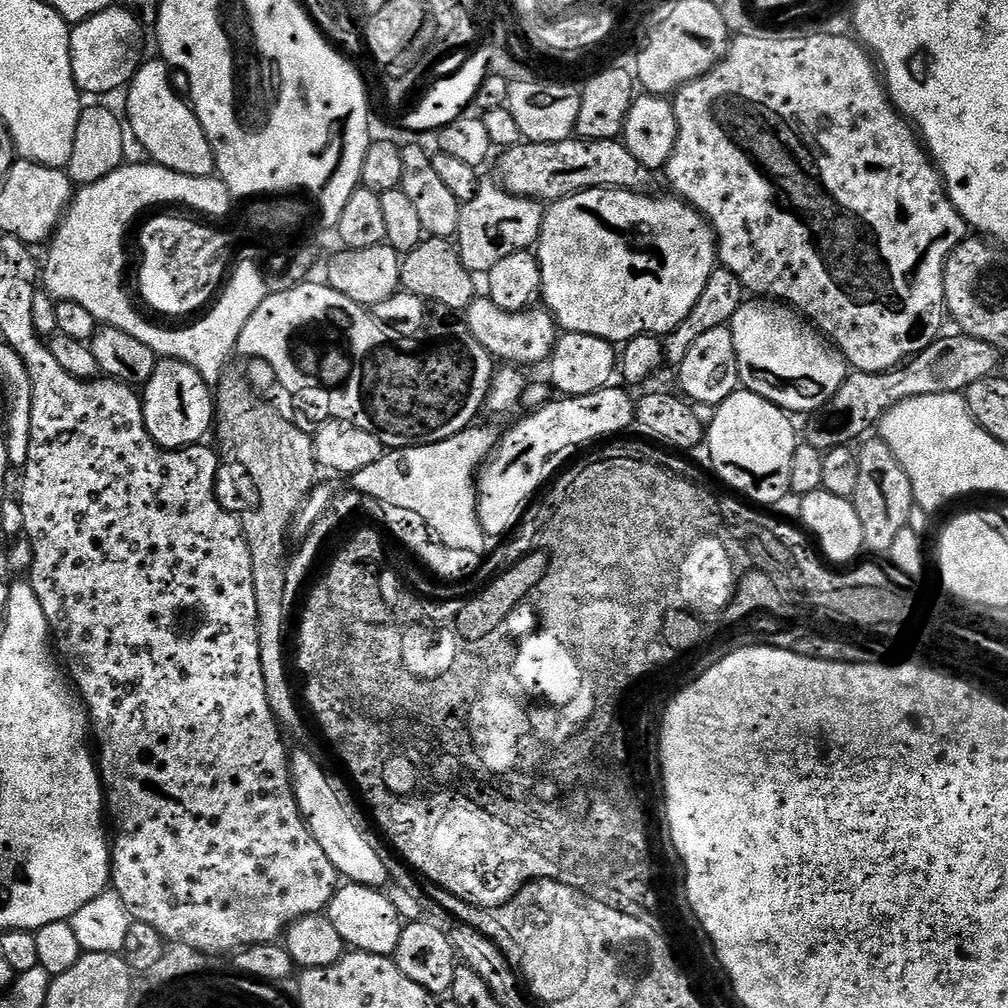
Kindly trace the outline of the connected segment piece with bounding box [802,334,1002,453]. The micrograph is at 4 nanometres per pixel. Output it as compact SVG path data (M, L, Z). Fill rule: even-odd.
M967 334L948 335L937 336L926 350L911 357L899 368L891 368L888 372L853 371L830 402L807 417L808 425L802 428L803 439L823 453L843 444L851 445L868 434L863 432L871 428L873 431L880 417L898 401L926 394L964 394L970 386L974 386L974 382L982 382L982 378L993 375L999 369L996 367L1000 364L1002 352L997 345Z

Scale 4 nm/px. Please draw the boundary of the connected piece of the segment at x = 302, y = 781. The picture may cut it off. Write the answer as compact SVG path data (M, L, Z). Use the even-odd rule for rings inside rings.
M293 751L290 756L290 771L292 789L300 813L304 815L310 834L314 834L318 846L322 846L326 858L334 862L337 873L345 881L353 884L365 884L371 888L383 889L389 883L388 868L384 865L379 850L368 841L367 834L356 825L356 820L348 813L347 806L340 801L340 796L336 793L335 786L328 781L323 766L310 753Z

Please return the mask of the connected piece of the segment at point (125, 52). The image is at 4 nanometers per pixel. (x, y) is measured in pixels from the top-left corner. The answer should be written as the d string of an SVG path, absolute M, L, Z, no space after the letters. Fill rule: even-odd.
M113 6L83 20L71 30L71 72L81 93L108 94L131 83L144 54L145 27L123 6Z

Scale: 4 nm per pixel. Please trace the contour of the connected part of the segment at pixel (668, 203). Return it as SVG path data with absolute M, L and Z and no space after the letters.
M588 188L555 201L545 211L534 255L542 270L543 303L564 332L590 334L620 346L635 336L673 332L702 298L710 274L718 267L712 225L675 195L648 195L652 194L627 188Z

